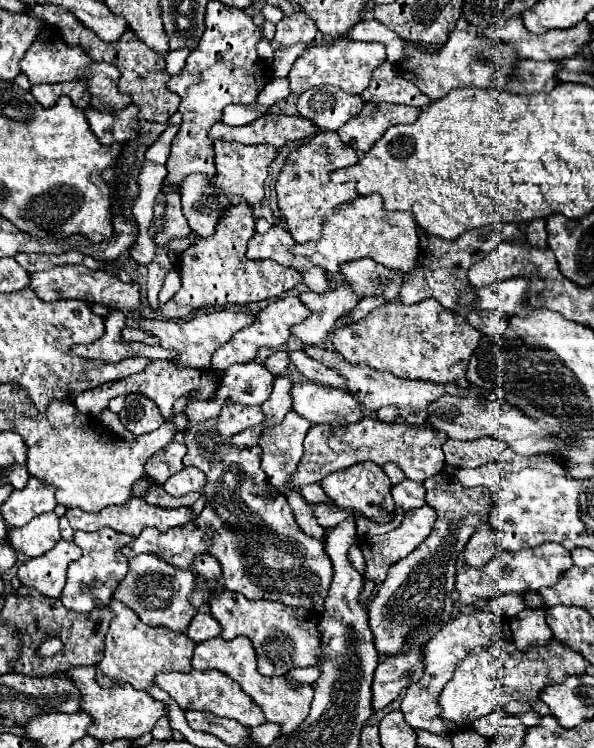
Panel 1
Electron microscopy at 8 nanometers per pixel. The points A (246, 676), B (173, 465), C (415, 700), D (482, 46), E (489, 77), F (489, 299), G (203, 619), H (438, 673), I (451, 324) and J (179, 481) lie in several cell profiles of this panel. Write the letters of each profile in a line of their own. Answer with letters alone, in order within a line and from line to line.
A
B
C H
D E
F
G
I
J

